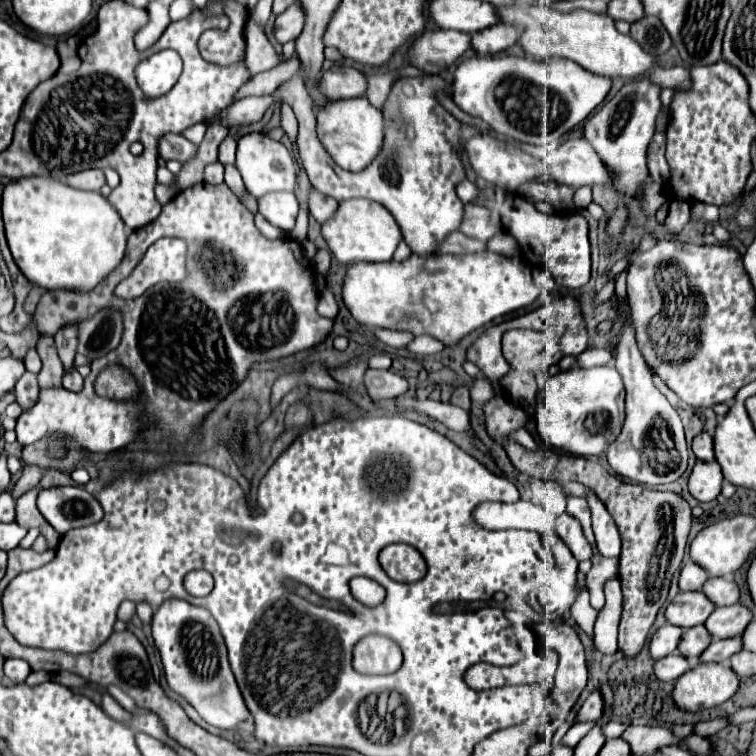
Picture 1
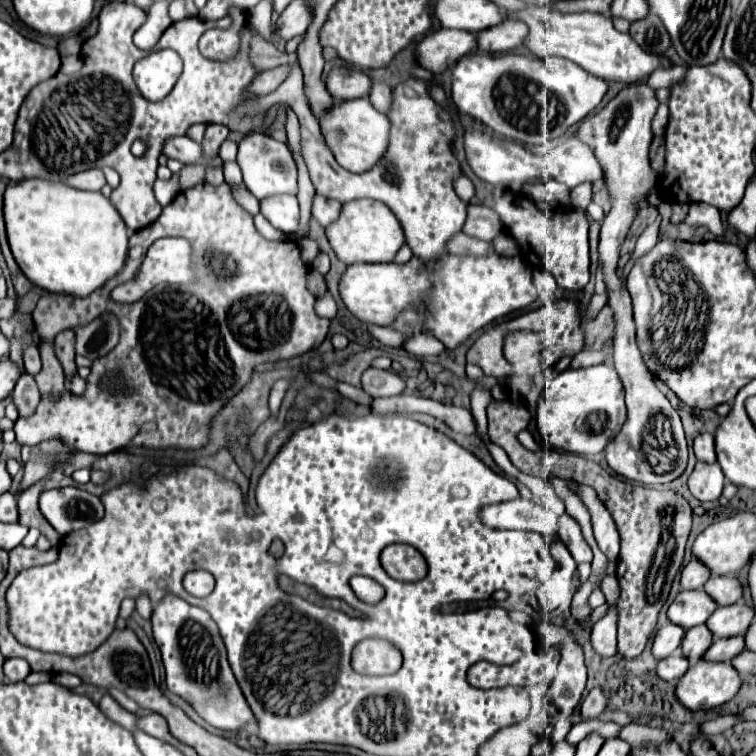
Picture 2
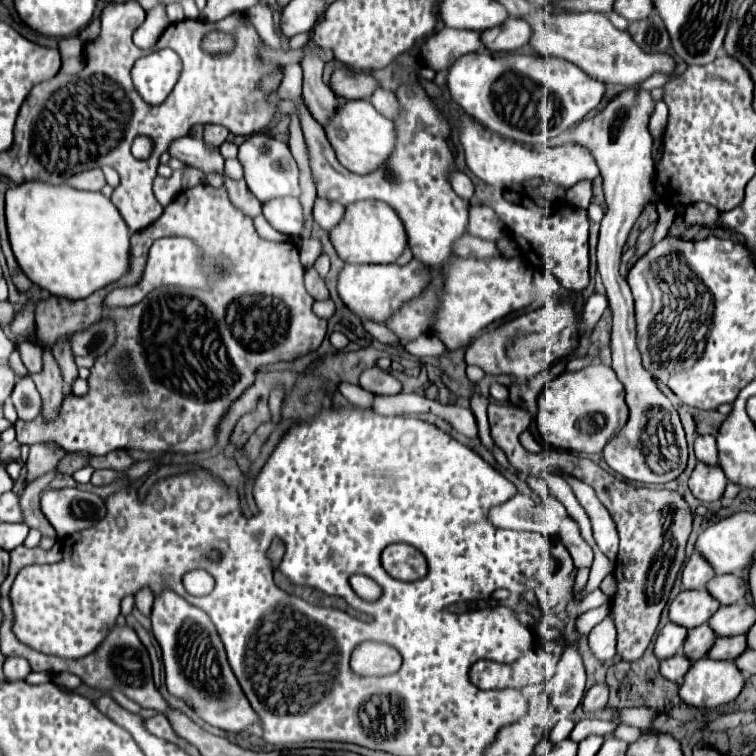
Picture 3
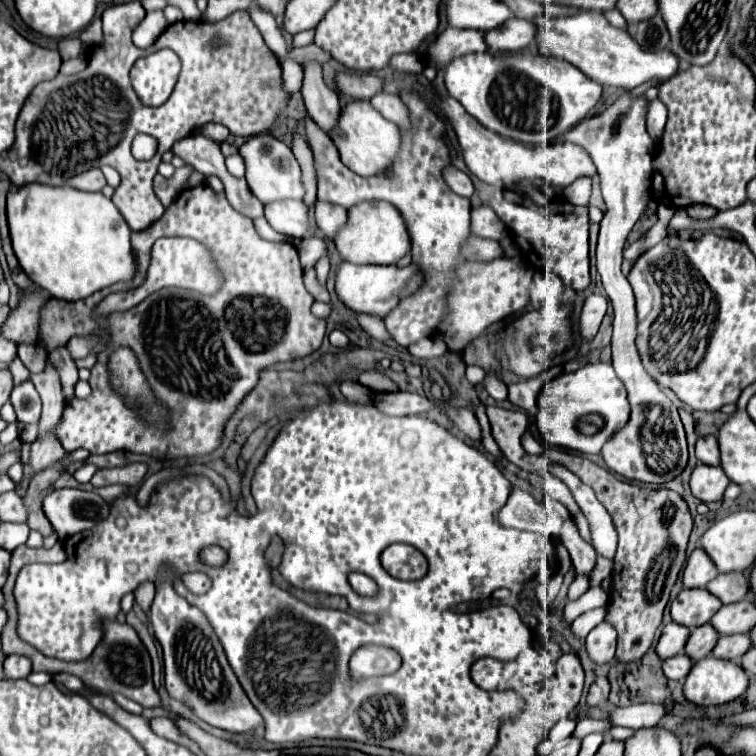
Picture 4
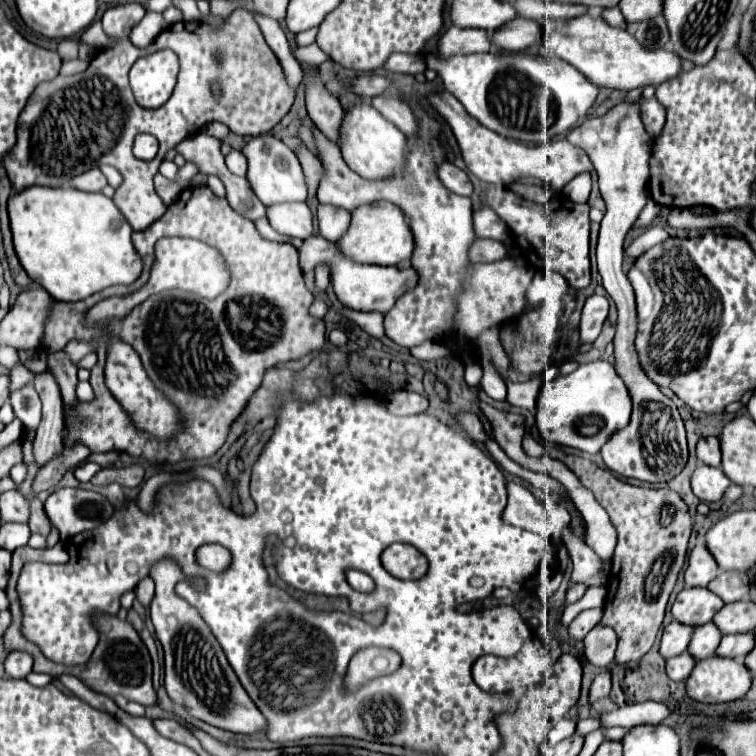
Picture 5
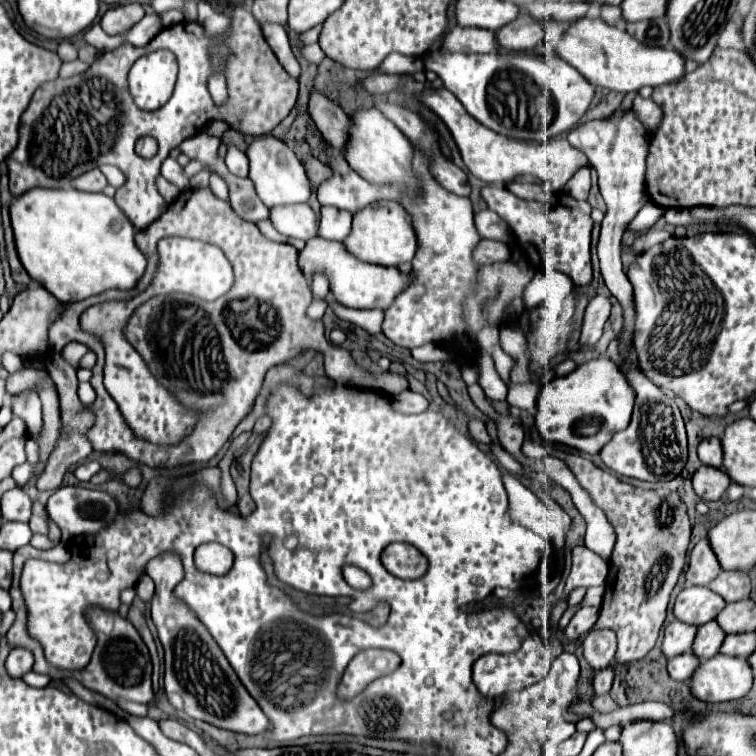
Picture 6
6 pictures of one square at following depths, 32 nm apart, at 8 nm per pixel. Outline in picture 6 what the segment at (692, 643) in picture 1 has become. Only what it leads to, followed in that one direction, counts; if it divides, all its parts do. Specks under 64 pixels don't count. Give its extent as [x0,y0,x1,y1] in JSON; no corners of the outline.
[692,620,726,662]

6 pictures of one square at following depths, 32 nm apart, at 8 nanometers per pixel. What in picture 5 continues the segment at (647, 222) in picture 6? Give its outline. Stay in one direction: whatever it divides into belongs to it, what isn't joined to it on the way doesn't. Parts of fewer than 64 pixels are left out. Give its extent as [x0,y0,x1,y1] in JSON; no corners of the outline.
[634,200,660,228]

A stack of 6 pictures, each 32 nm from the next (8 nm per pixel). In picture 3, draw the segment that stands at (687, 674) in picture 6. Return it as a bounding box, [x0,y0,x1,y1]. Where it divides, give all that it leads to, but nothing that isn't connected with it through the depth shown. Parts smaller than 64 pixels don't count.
[660,652,692,682]

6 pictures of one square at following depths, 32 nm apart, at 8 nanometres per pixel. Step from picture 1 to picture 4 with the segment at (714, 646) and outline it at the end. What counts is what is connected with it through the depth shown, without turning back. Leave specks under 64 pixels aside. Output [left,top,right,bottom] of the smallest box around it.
[714,634,752,660]

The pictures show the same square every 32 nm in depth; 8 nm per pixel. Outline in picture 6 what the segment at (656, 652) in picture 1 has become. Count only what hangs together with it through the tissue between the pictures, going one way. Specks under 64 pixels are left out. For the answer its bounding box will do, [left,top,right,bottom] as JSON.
[662,620,698,658]

